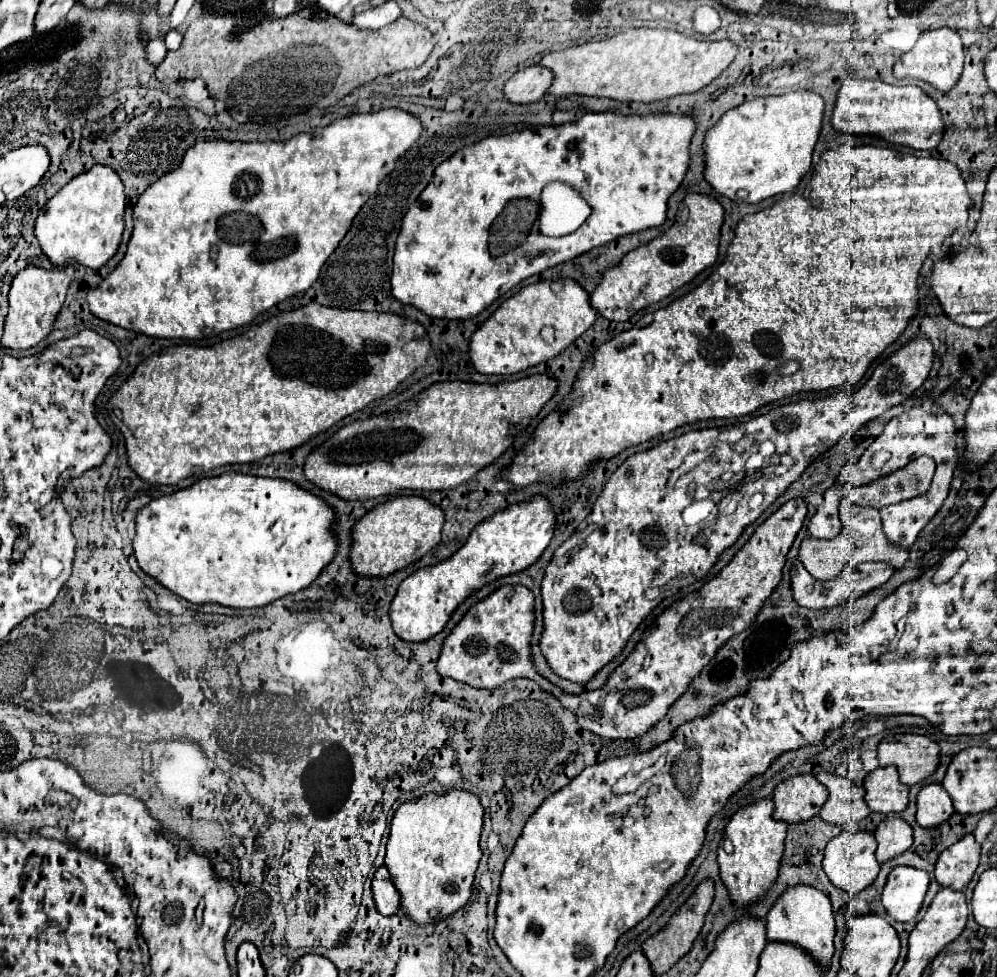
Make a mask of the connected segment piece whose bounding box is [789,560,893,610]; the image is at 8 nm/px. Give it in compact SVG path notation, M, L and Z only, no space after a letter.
M795 560L791 570L791 592L793 592L793 600L805 608L833 608L835 604L843 604L847 598L857 598L863 596L865 592L881 586L883 582L887 582L893 574L893 568L889 564L881 564L881 562L873 562L873 564L861 564L861 566L847 566L843 572L835 580L831 582L817 582L813 580L813 576L805 570L805 566Z

